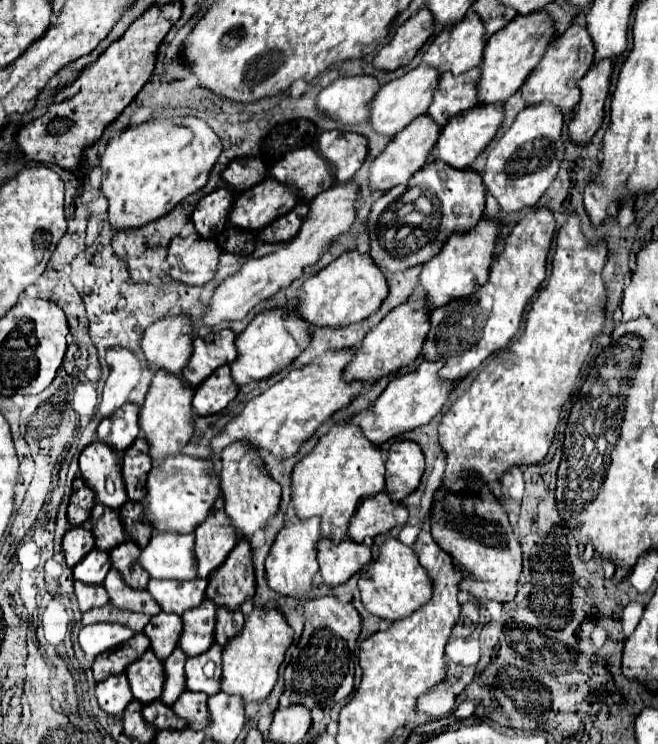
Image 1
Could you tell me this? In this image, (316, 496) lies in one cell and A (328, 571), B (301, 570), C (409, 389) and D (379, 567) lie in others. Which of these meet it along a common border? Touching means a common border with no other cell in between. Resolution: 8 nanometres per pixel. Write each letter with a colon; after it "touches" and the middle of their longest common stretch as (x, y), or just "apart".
A: touches (331, 540)
B: touches (310, 518)
C: touches (365, 436)
D: apart

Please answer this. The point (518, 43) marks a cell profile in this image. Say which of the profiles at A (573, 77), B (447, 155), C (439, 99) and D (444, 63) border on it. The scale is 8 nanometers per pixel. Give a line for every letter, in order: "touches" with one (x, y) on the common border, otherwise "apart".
A: touches (536, 64)
B: touches (490, 104)
C: touches (476, 85)
D: touches (482, 53)

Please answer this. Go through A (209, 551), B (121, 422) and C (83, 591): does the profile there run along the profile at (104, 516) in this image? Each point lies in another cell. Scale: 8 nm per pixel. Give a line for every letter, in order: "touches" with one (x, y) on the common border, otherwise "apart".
A: apart
B: apart
C: apart

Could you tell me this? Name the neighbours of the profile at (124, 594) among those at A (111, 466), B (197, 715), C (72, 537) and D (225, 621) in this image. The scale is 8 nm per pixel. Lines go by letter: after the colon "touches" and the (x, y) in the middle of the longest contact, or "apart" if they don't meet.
A: apart
B: apart
C: apart
D: apart

